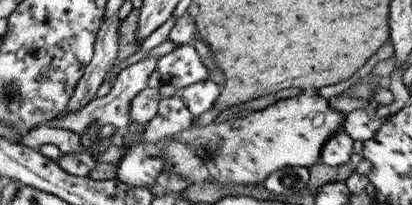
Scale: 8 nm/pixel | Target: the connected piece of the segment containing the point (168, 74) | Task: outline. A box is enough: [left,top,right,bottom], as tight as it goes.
[156,43,211,91]

